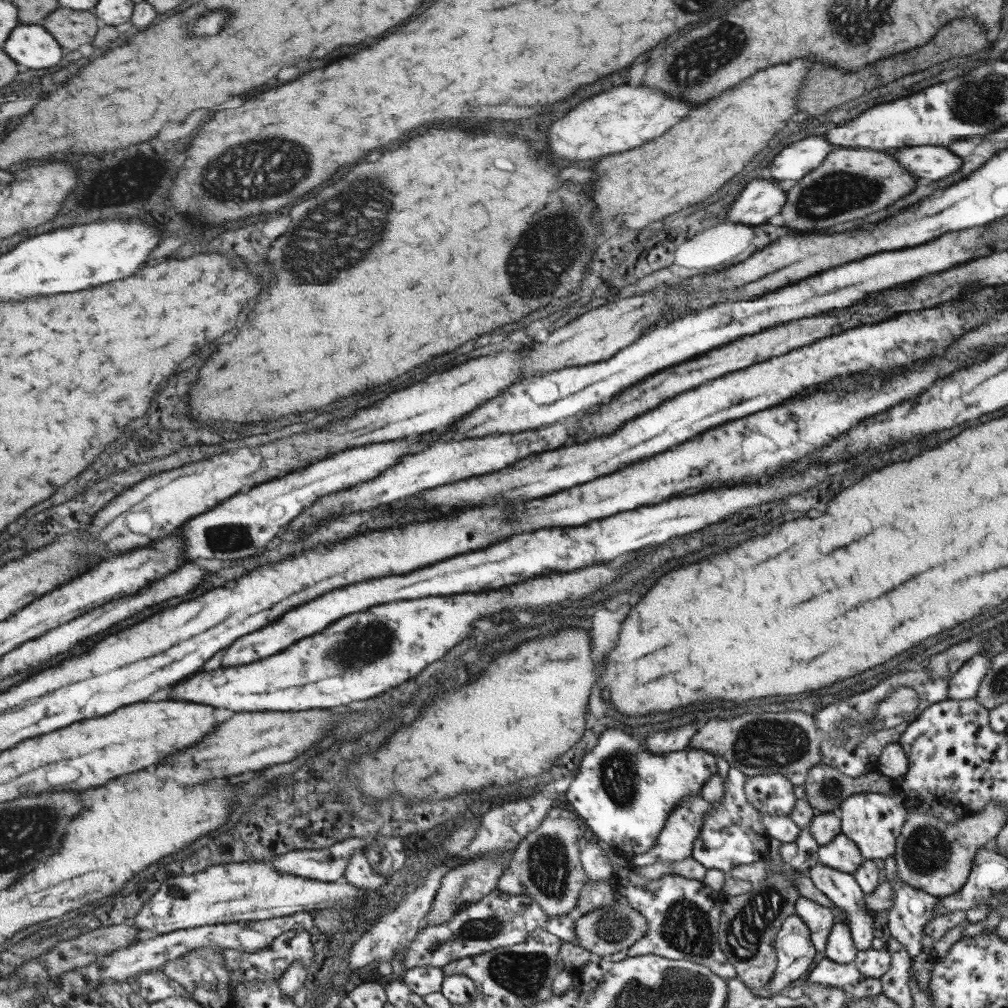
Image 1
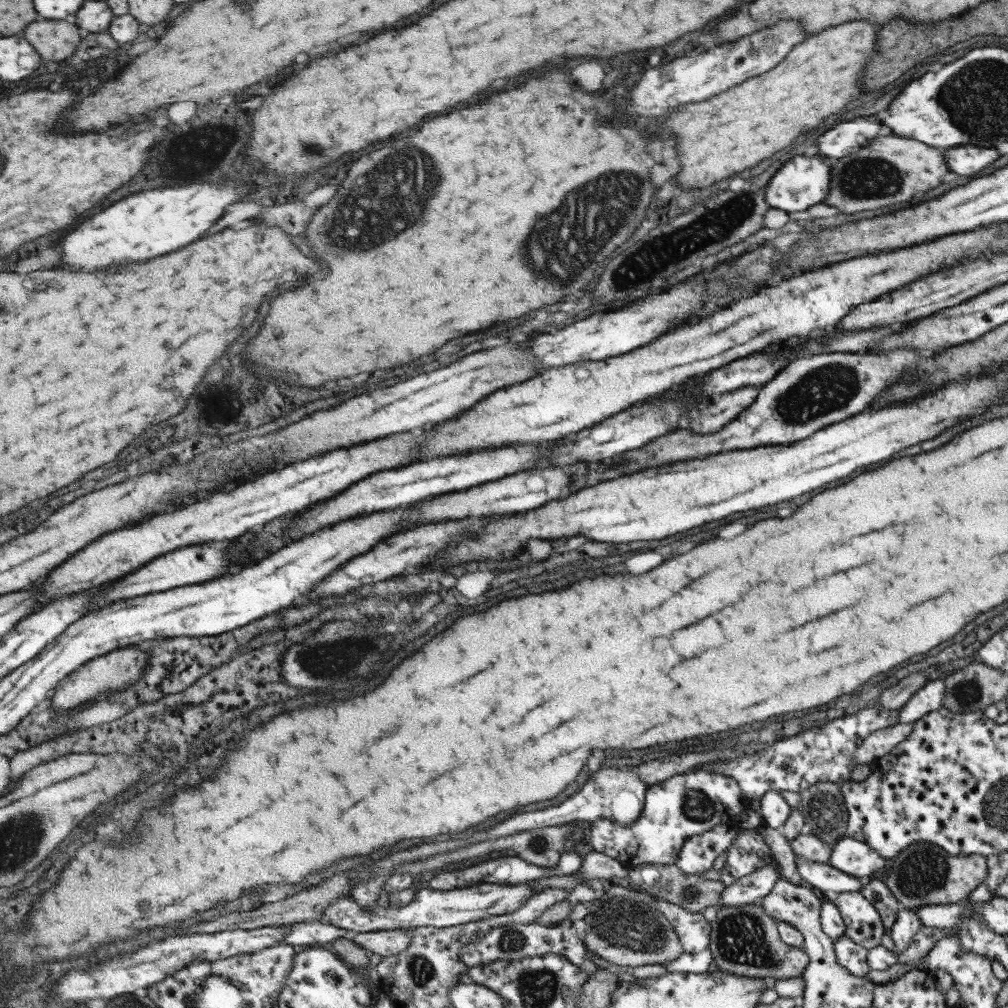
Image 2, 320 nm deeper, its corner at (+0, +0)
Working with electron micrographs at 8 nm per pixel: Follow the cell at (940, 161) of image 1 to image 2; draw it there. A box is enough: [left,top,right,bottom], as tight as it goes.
[945,146,999,176]

